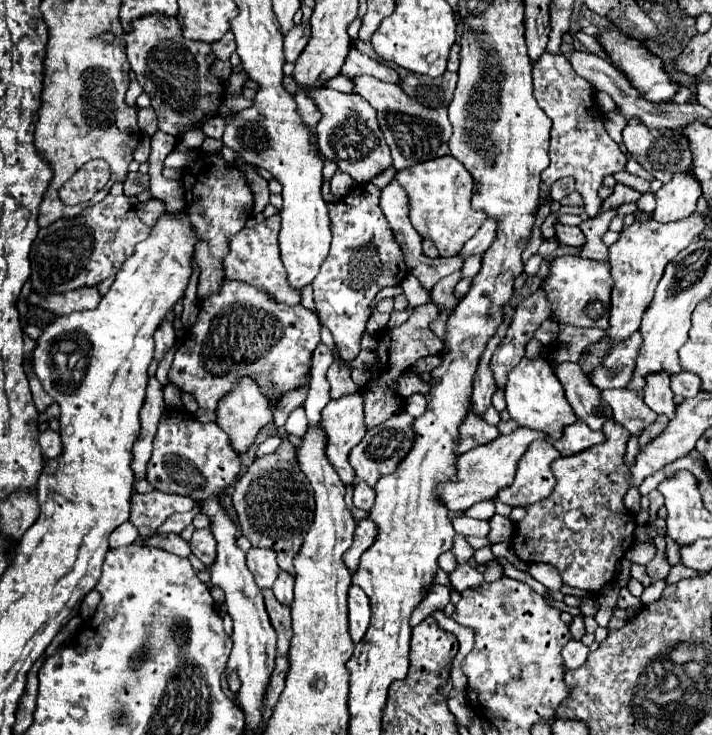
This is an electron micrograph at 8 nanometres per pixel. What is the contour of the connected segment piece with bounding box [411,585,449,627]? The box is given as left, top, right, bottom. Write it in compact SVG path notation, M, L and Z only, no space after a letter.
M435 585L427 597L419 603L419 606L413 611L411 615L411 625L415 627L431 613L435 611L441 611L445 609L445 605L449 603L449 587L443 587L443 585Z

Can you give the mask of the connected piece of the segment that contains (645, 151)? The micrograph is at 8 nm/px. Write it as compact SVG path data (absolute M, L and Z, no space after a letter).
M629 119L627 127L623 129L623 143L631 157L635 157L635 161L643 165L643 169L653 173L663 183L671 181L675 173L687 173L691 169L689 141L679 129L649 129L639 119Z

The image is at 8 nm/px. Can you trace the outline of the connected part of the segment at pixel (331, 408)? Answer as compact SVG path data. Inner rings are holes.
M361 393L329 401L323 409L323 427L327 431L327 457L339 473L343 485L353 487L355 471L349 465L349 451L361 443L367 433L363 423Z

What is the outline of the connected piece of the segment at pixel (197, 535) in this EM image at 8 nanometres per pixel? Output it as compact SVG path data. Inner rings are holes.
M197 529L193 531L191 537L191 551L197 559L201 559L207 567L213 565L213 557L215 557L215 537L209 529Z

